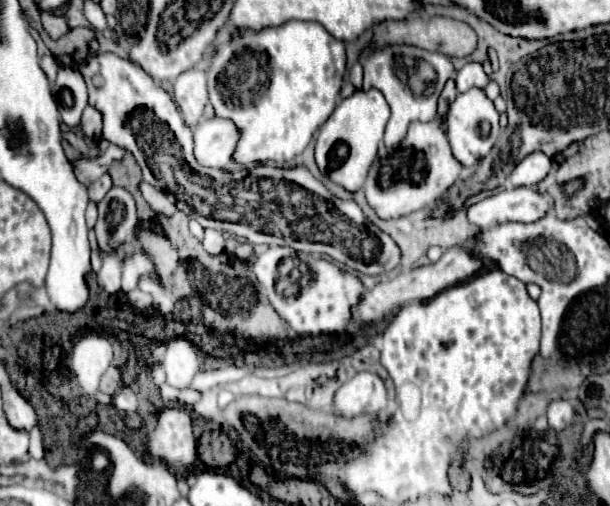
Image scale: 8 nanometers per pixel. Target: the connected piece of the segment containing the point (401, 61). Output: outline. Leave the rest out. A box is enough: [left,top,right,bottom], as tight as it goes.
[363,45,455,147]

